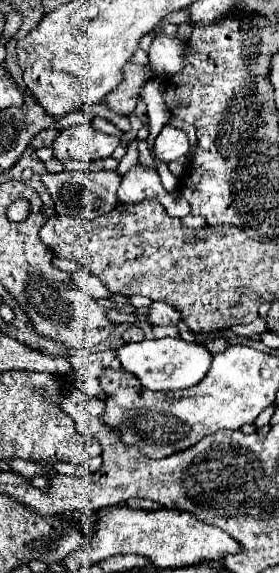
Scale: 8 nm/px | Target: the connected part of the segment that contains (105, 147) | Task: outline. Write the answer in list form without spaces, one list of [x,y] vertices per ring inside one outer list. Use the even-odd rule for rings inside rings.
[[[77,124],[59,132],[53,140],[53,156],[59,160],[101,160],[109,158],[121,140],[95,130],[93,124]]]

